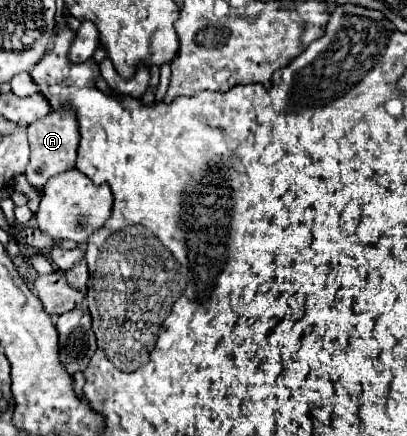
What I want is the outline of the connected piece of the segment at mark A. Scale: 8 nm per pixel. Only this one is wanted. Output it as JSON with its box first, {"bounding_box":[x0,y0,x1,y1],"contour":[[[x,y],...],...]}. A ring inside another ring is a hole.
{"bounding_box":[26,107,78,189],"contour":[[[62,107],[58,111],[52,111],[50,115],[46,115],[44,119],[34,121],[28,127],[28,141],[32,147],[32,155],[30,155],[30,163],[26,167],[26,179],[36,185],[38,189],[44,187],[44,183],[52,177],[58,175],[66,169],[72,169],[76,163],[76,149],[78,149],[78,125],[76,125],[76,117],[74,111],[70,107]]]}

